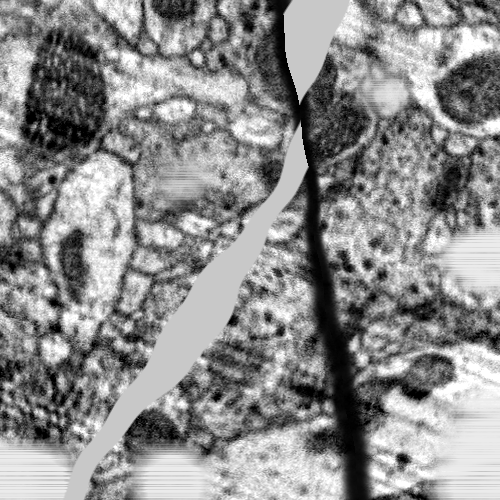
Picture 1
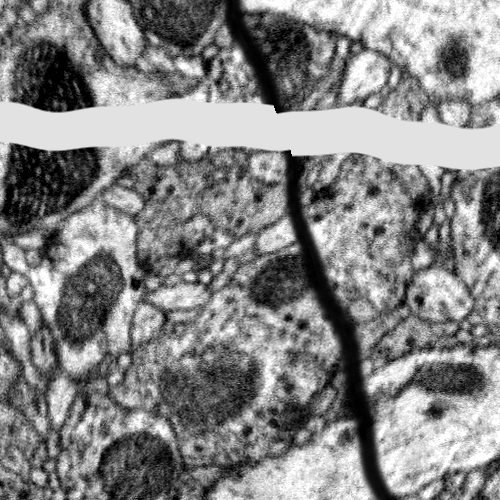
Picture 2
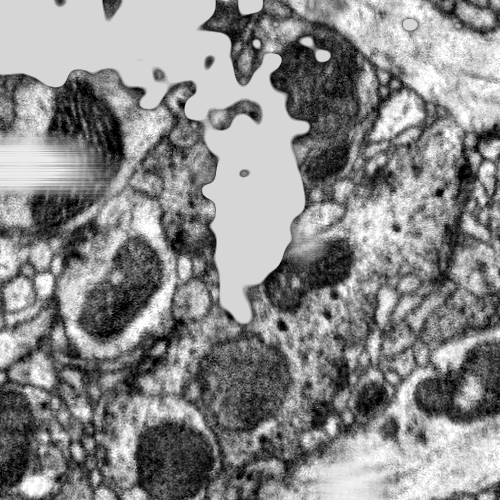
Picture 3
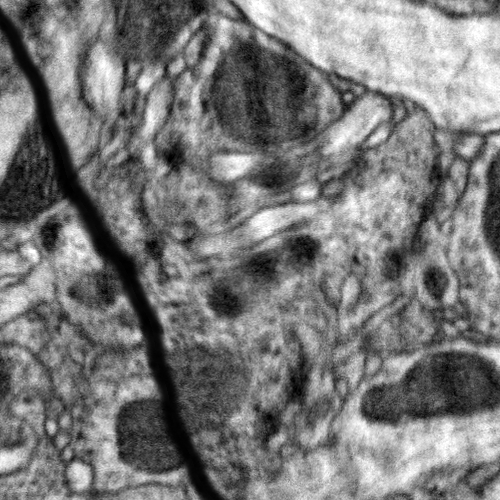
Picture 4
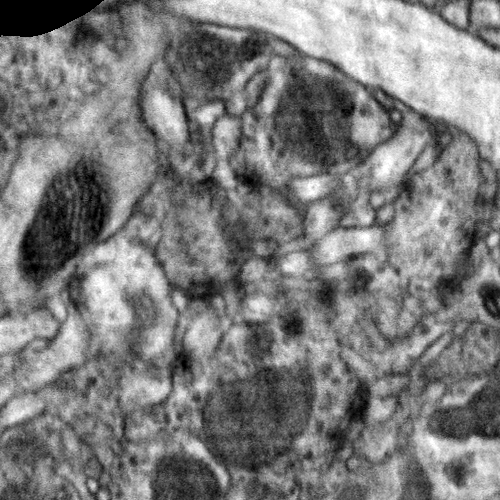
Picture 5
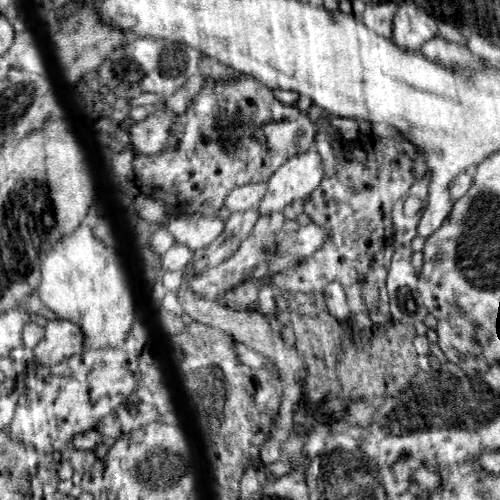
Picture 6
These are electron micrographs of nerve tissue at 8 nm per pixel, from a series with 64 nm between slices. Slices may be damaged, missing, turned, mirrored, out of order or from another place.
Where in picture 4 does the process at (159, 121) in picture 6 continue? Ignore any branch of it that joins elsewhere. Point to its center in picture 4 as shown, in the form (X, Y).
(155, 115)

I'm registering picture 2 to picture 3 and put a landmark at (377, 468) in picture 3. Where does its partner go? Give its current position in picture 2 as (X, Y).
(355, 468)

